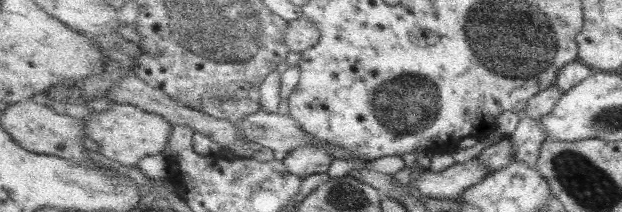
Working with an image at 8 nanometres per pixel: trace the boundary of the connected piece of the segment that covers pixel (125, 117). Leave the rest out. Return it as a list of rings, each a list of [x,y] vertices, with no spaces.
[[[117,103],[108,110],[98,112],[84,120],[87,135],[100,146],[100,153],[123,165],[138,166],[148,155],[164,154],[173,136],[174,124],[162,114],[142,109],[131,103]]]

